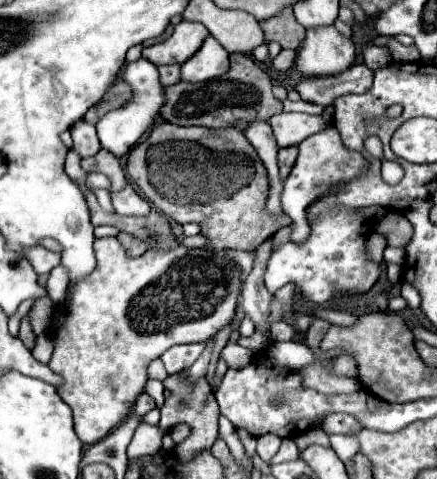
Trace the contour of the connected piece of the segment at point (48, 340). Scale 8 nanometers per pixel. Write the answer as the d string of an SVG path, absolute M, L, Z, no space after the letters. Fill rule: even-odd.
M42 334L42 336L36 338L36 346L34 346L32 354L34 354L42 364L48 364L48 362L50 362L50 356L52 356L52 348L54 348L52 336L50 336L50 334Z

